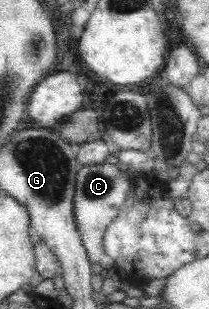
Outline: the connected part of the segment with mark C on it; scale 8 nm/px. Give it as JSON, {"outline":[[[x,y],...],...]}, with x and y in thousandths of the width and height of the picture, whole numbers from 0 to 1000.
{"outline":[[[498,524],[459,537],[392,537],[373,553],[354,689],[364,689],[368,741],[421,809],[421,835],[445,851],[474,851],[493,864],[531,858],[526,825],[498,793],[498,764],[522,725],[565,706],[617,615],[622,586],[565,534]]]}

